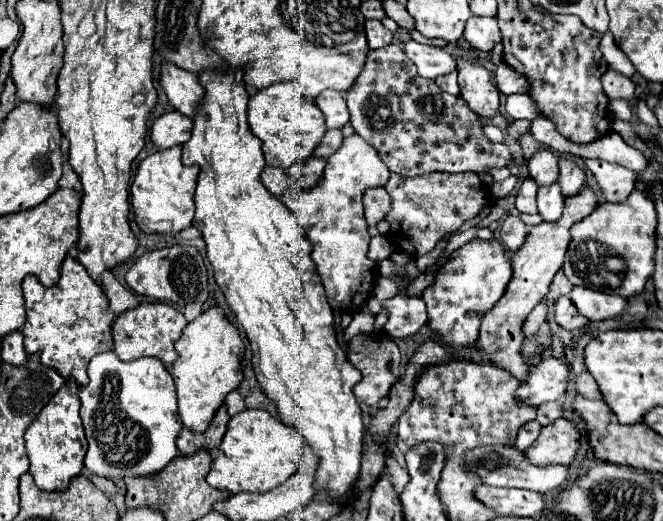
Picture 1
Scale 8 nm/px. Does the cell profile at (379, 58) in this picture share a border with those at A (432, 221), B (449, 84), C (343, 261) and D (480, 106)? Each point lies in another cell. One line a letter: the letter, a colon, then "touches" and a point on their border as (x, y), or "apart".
A: touches (434, 171)
B: touches (443, 90)
C: touches (375, 151)
D: touches (470, 107)

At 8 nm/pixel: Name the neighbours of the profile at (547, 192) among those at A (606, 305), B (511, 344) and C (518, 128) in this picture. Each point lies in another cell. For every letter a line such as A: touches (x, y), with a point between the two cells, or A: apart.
A: apart
B: touches (561, 214)
C: apart

